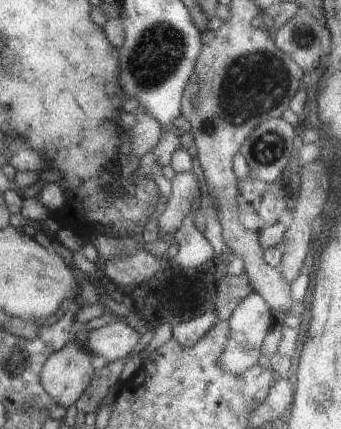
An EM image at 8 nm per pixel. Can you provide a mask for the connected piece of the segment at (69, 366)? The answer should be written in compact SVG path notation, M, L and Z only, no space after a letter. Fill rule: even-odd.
M76 340L68 342L60 350L56 348L54 354L46 358L40 372L40 384L54 404L68 408L82 396L94 374L90 366L92 358L94 356L86 354L86 348Z

